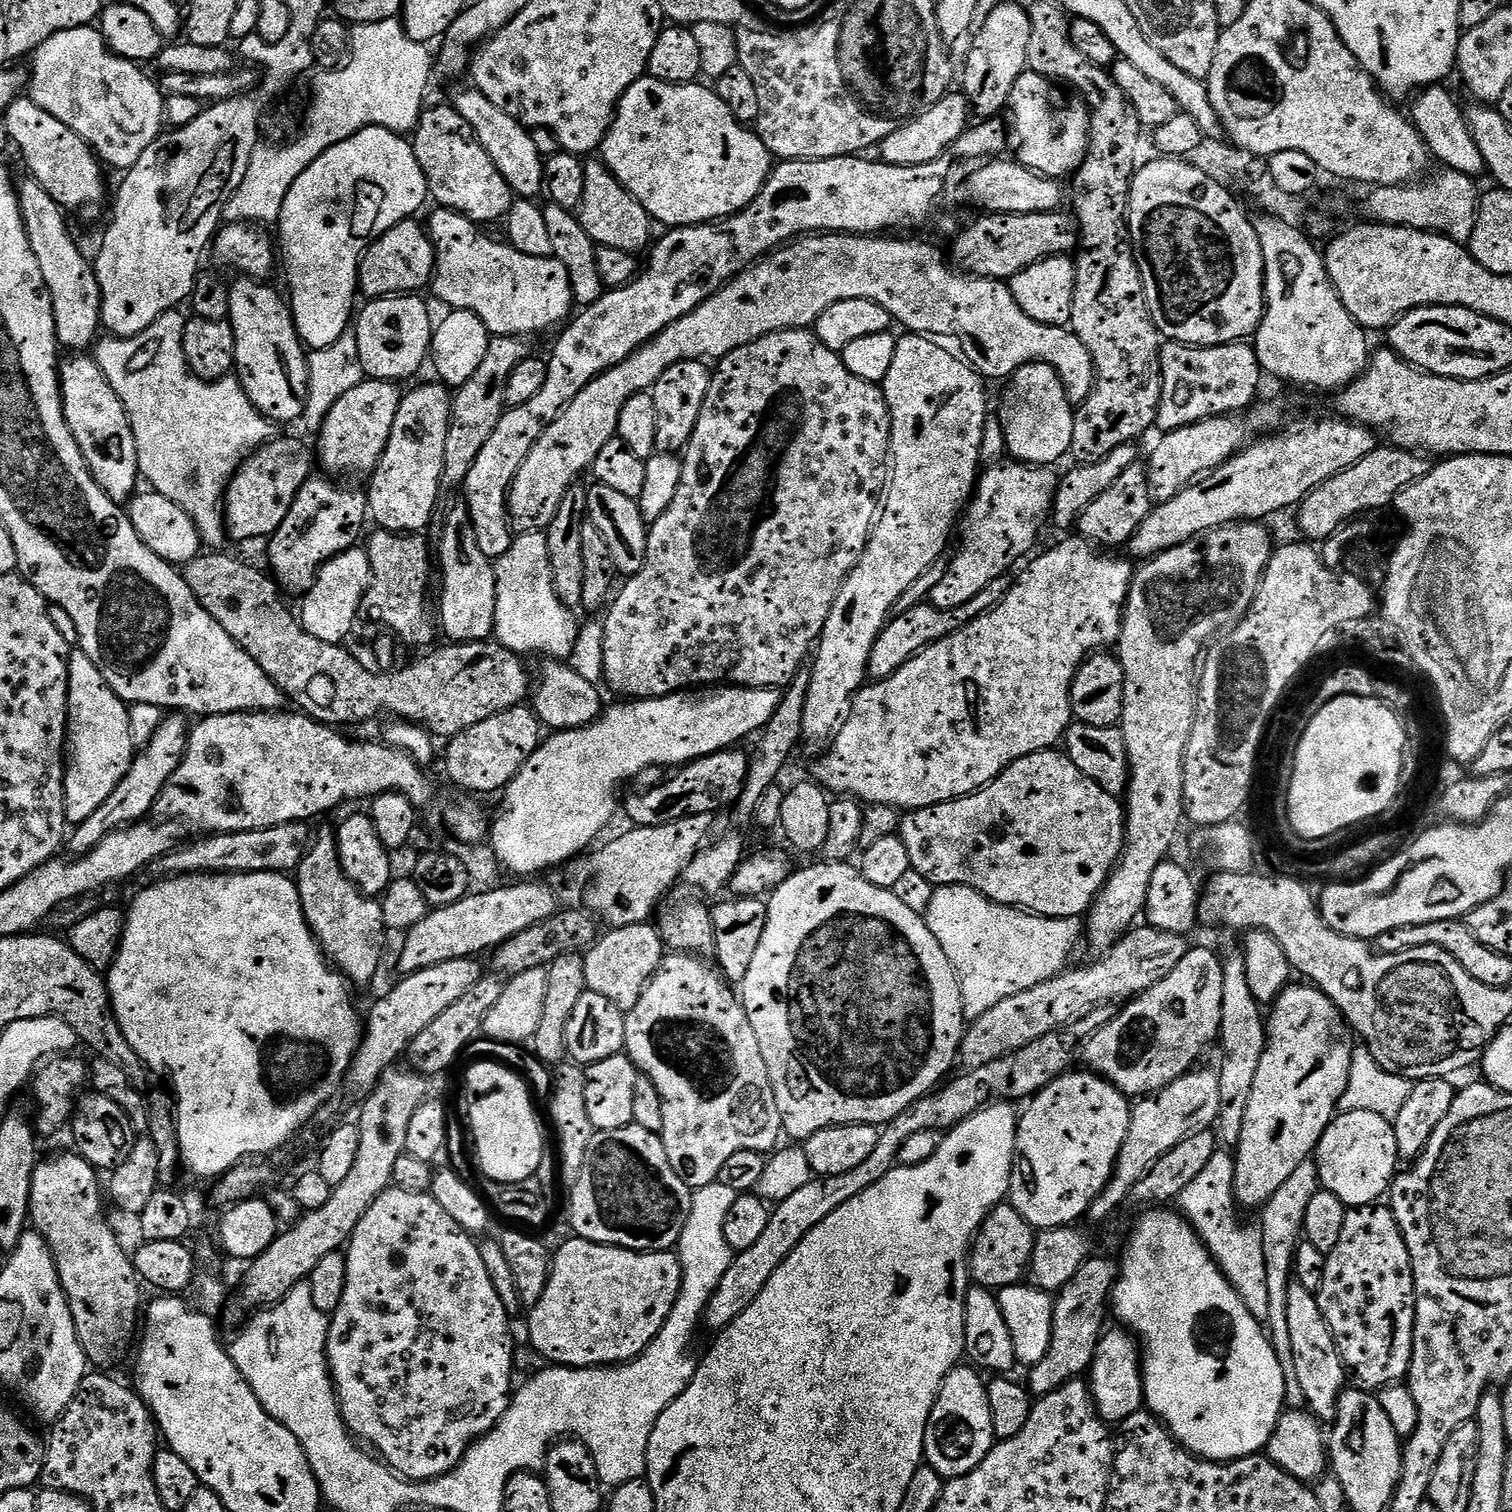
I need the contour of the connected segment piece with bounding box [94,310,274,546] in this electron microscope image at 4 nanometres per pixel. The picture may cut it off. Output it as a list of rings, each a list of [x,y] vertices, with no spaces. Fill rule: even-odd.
[[[176,310],[162,314],[137,336],[109,335],[108,340],[101,339],[95,345],[94,359],[128,415],[138,446],[140,476],[148,479],[155,491],[183,508],[196,524],[205,545],[220,546],[226,540],[222,511],[224,489],[236,475],[244,457],[273,439],[273,425],[253,406],[235,375],[229,374],[222,380],[199,380],[189,372],[182,350],[180,314]]]

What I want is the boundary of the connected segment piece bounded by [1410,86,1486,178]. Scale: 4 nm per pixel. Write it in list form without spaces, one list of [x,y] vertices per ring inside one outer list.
[[[1433,86],[1417,91],[1412,102],[1412,112],[1410,111],[1412,125],[1426,142],[1429,153],[1435,159],[1437,156],[1444,163],[1445,169],[1461,172],[1473,178],[1485,175],[1484,159],[1468,128],[1465,109],[1463,107],[1460,109],[1456,105],[1455,98],[1444,89],[1444,86]]]

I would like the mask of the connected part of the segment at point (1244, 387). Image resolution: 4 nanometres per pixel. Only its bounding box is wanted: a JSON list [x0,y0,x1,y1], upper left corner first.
[1155,342,1262,433]

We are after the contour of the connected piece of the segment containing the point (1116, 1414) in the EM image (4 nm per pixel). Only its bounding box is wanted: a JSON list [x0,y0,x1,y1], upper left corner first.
[1086,1330,1145,1426]

